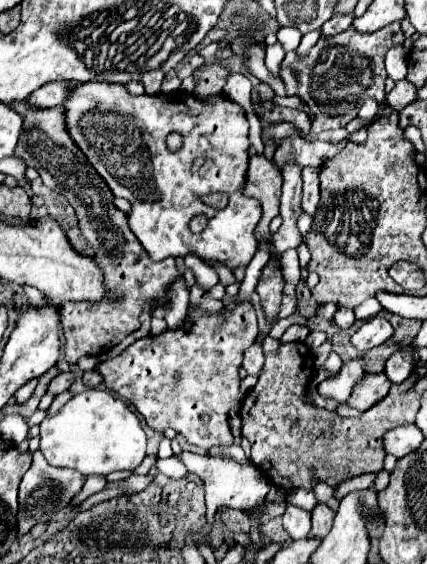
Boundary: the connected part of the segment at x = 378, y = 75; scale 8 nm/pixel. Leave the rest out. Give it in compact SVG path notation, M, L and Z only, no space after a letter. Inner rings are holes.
M392 23L392 27L382 27L370 35L362 35L362 31L354 31L350 25L338 35L320 35L318 43L306 57L298 59L294 51L286 53L282 67L294 73L298 83L298 97L302 97L316 113L312 133L344 127L358 115L358 109L366 99L376 99L378 103L386 101L384 55L390 47L400 43L404 43L400 23Z

